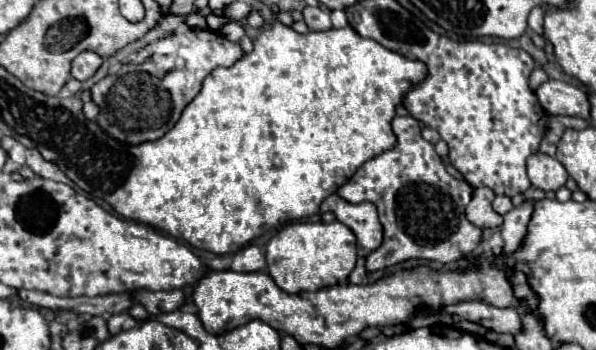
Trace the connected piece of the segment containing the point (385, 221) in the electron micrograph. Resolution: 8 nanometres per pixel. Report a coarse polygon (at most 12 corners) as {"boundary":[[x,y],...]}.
{"boundary":[[416,119],[338,189],[378,207],[376,271],[452,263],[482,237],[473,188],[444,169]]}

